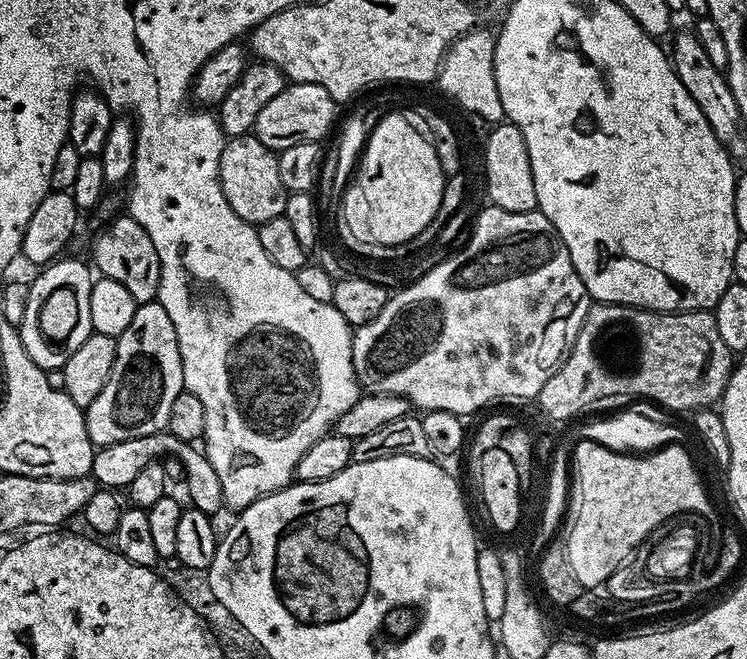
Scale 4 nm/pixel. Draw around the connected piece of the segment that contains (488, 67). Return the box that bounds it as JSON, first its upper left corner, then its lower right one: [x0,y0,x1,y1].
[438,26,504,126]

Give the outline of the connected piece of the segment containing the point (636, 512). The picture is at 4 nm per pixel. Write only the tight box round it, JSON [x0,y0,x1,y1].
[566,440,714,590]

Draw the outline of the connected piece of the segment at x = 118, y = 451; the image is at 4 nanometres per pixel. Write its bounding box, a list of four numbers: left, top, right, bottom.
[91,430,225,514]

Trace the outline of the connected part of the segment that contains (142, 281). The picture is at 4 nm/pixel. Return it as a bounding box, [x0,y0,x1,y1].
[91,214,160,305]

